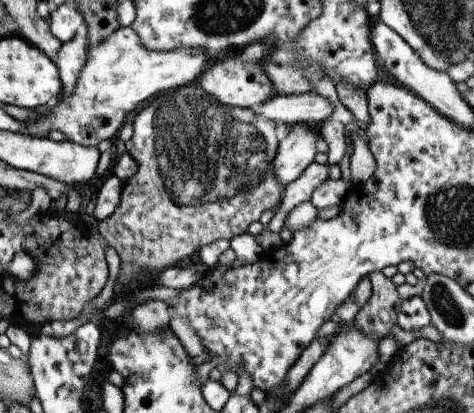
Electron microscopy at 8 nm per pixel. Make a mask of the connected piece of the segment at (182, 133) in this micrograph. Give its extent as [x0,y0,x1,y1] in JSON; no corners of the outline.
[99,83,284,289]

